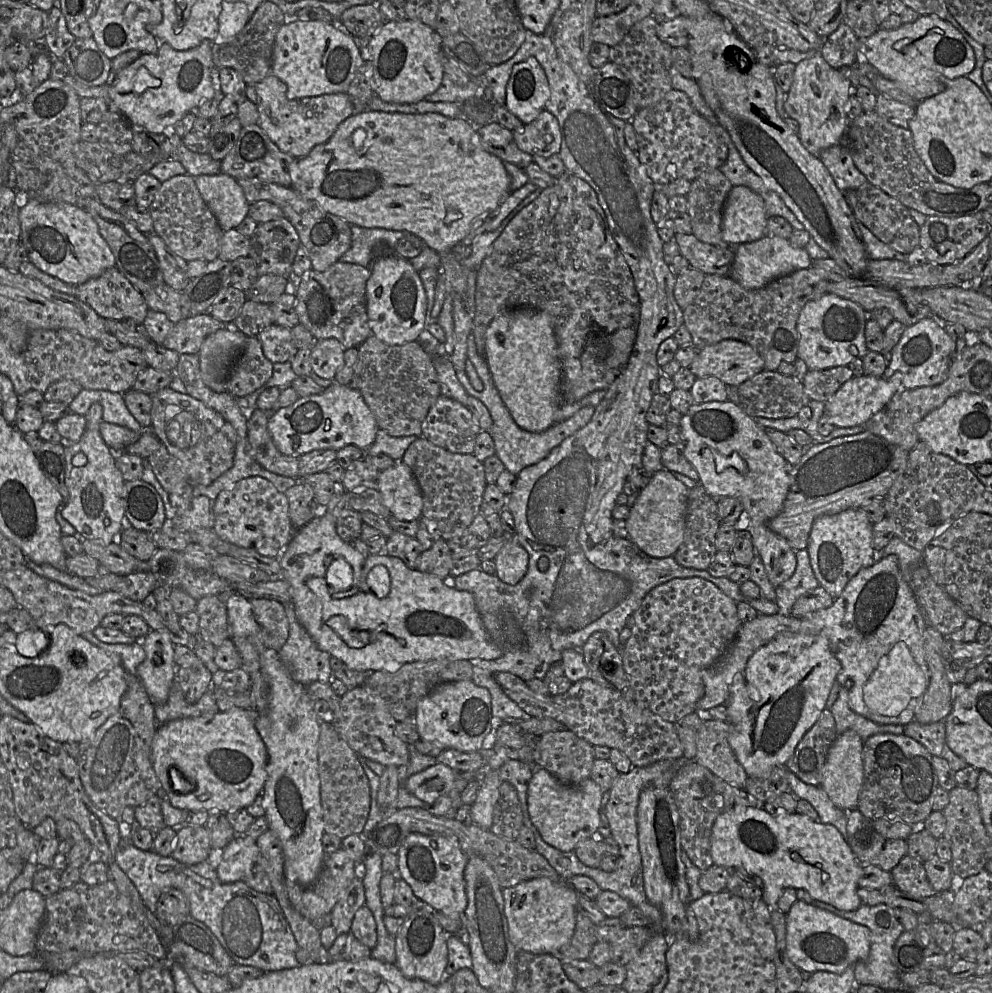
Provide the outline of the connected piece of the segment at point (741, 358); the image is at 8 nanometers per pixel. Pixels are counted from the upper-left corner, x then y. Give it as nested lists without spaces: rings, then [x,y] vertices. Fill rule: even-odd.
[[[726,339],[698,349],[689,369],[697,378],[714,376],[726,386],[737,386],[763,371],[764,360],[749,344],[739,340]]]

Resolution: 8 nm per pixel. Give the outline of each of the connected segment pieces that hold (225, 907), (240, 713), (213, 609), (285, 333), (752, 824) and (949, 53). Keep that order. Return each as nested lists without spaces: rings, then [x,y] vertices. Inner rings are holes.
[[[132,844],[118,848],[116,863],[133,882],[144,904],[154,914],[156,914],[157,900],[163,891],[170,888],[180,890],[188,900],[190,915],[210,929],[235,964],[254,966],[263,972],[290,969],[301,965],[295,957],[298,945],[294,935],[277,899],[272,894],[257,892],[243,881],[222,883],[217,877],[216,869],[207,861],[186,865],[171,856],[163,857],[152,850],[140,850]]]
[[[232,709],[182,718],[157,726],[151,761],[161,790],[174,807],[189,812],[245,809],[261,794],[267,779],[267,751],[255,729],[252,709]]]
[[[205,596],[197,600],[195,612],[199,616],[198,635],[218,648],[230,638],[226,605],[217,596]]]
[[[272,324],[256,337],[261,343],[263,354],[273,364],[291,361],[298,350],[293,343],[291,329],[284,326]]]
[[[735,805],[720,814],[712,828],[711,855],[715,865],[743,868],[763,880],[762,900],[777,908],[786,888],[805,889],[817,900],[843,911],[863,905],[857,894],[862,864],[839,830],[806,815],[771,815],[764,809]]]
[[[921,15],[916,21],[902,24],[895,30],[879,28],[870,37],[858,39],[858,51],[864,62],[881,76],[898,84],[917,101],[943,92],[947,88],[946,79],[967,76],[976,64],[975,53],[970,44],[952,24],[937,15]]]

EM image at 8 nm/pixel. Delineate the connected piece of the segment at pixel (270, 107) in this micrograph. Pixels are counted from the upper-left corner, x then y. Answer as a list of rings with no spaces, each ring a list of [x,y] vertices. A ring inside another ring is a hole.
[[[271,73],[254,86],[259,97],[258,125],[282,152],[294,159],[305,157],[316,145],[327,142],[338,126],[354,114],[353,104],[346,93],[289,100],[286,84]]]

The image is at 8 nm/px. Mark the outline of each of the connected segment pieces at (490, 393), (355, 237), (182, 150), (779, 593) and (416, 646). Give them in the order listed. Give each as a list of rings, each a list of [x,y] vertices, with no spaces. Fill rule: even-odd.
[[[470,334],[467,339],[467,357],[476,369],[476,372],[483,382],[484,389],[476,390],[470,383],[465,370],[456,370],[456,376],[470,396],[479,399],[488,409],[493,424],[489,433],[495,444],[495,455],[503,462],[505,469],[518,475],[524,468],[538,463],[544,459],[552,449],[562,443],[566,438],[583,428],[592,419],[595,407],[585,406],[576,412],[569,419],[553,424],[550,428],[539,433],[528,432],[520,428],[514,421],[509,410],[505,406],[497,388],[495,387],[490,369],[485,357],[481,356],[476,348],[474,335]]]
[[[351,225],[350,229],[351,247],[339,261],[369,268],[376,259],[394,254],[397,242],[405,234],[410,234],[383,228],[362,228],[356,225]]]
[[[166,127],[162,132],[170,138],[174,148],[174,158],[186,169],[185,174],[193,177],[199,175],[215,175],[221,173],[221,161],[214,160],[208,153],[199,154],[190,151],[182,142],[182,138],[175,133],[174,127]]]
[[[797,550],[796,560],[793,575],[776,587],[775,603],[779,614],[785,616],[791,616],[792,607],[801,595],[820,585],[812,569],[808,550]]]
[[[338,487],[337,492],[333,495],[330,502],[325,508],[321,508],[319,514],[309,521],[303,527],[297,529],[288,543],[288,546],[283,553],[278,557],[283,571],[283,578],[287,580],[291,589],[291,597],[294,606],[294,611],[299,623],[305,628],[311,636],[317,647],[321,651],[330,653],[333,657],[341,660],[344,665],[352,670],[357,671],[379,671],[385,669],[393,669],[403,664],[416,661],[431,661],[436,659],[449,660],[495,660],[502,656],[501,648],[490,638],[486,632],[480,614],[477,610],[474,597],[467,591],[457,590],[455,588],[445,585],[439,577],[418,571],[416,568],[411,569],[407,567],[398,557],[388,555],[362,555],[358,552],[351,543],[344,542],[336,532],[336,519],[342,509],[346,508],[346,492]],[[337,558],[345,559],[353,570],[353,586],[358,587],[359,591],[351,596],[345,598],[335,598],[331,589],[326,582],[326,573],[331,562]]]

